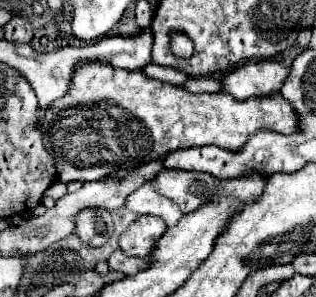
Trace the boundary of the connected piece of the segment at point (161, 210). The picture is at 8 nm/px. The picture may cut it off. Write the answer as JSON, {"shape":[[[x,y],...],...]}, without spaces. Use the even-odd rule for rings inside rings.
{"shape":[[[144,183],[140,189],[136,189],[126,199],[126,207],[136,215],[156,215],[166,221],[168,227],[174,227],[178,219],[182,217],[182,211],[176,203],[162,197],[152,189],[152,183]]]}

